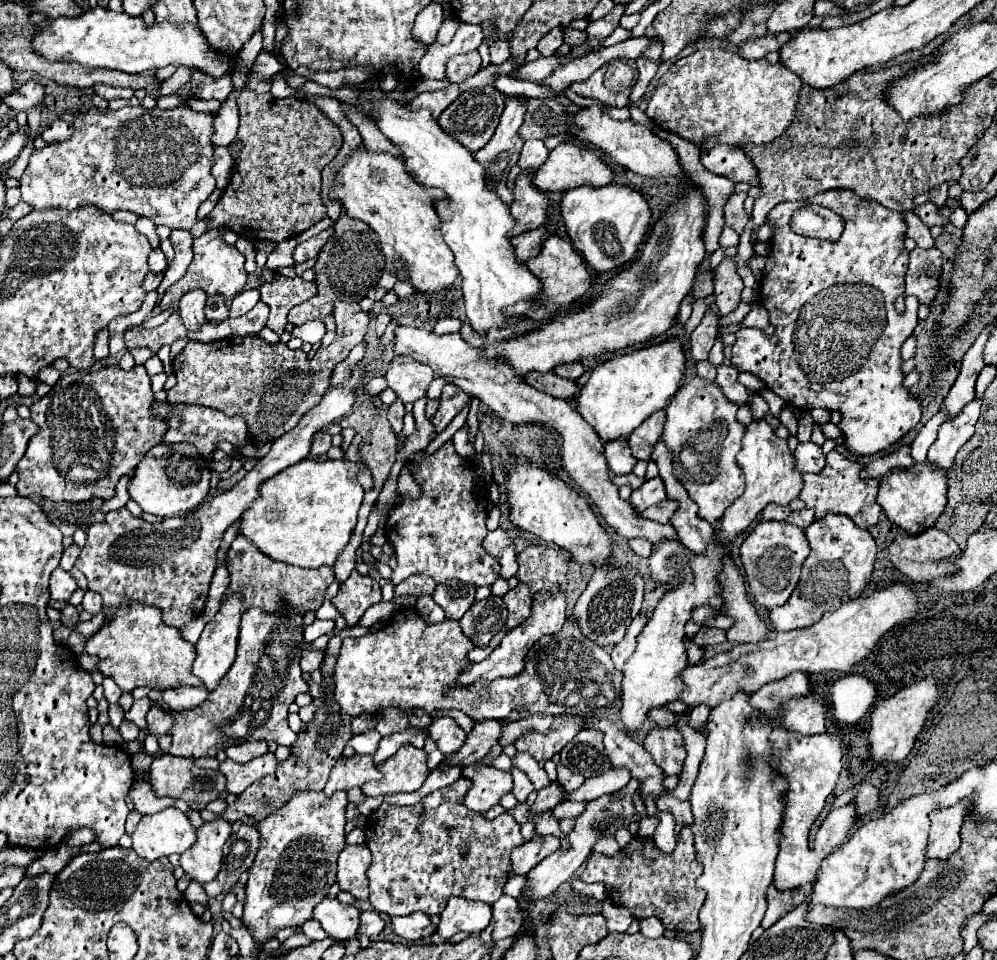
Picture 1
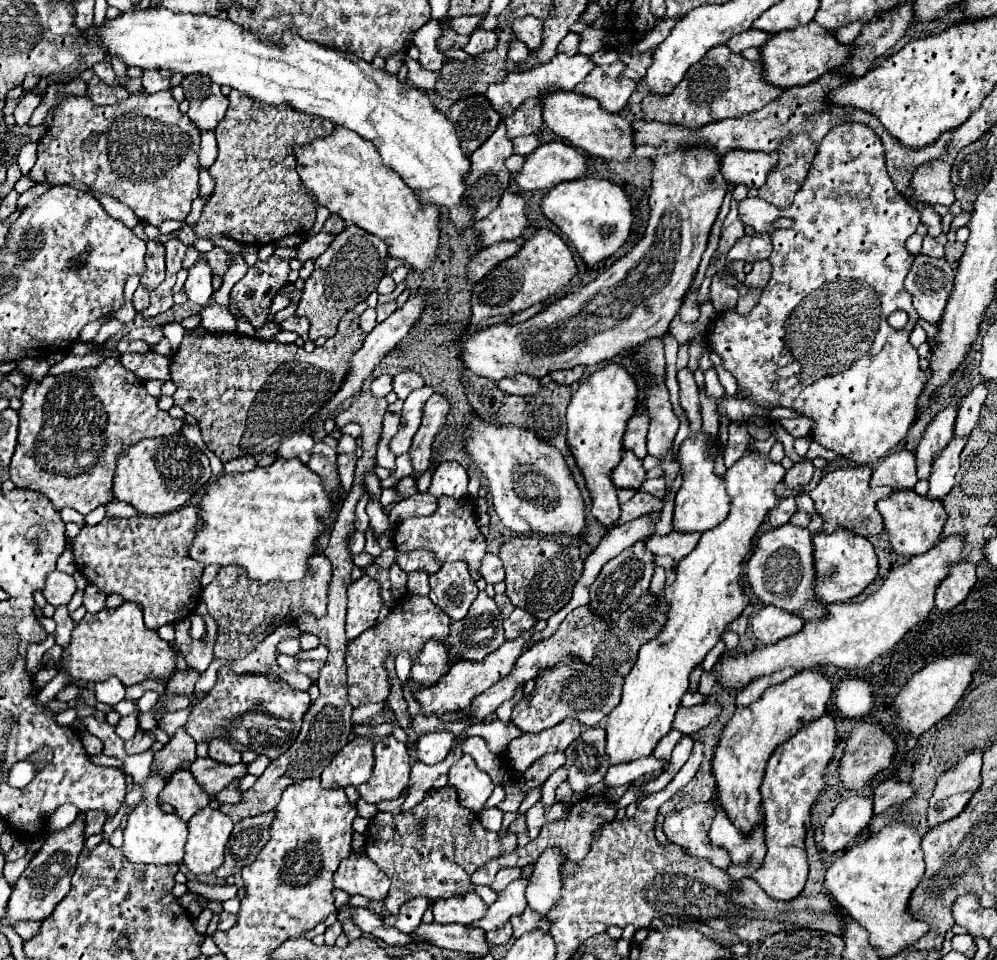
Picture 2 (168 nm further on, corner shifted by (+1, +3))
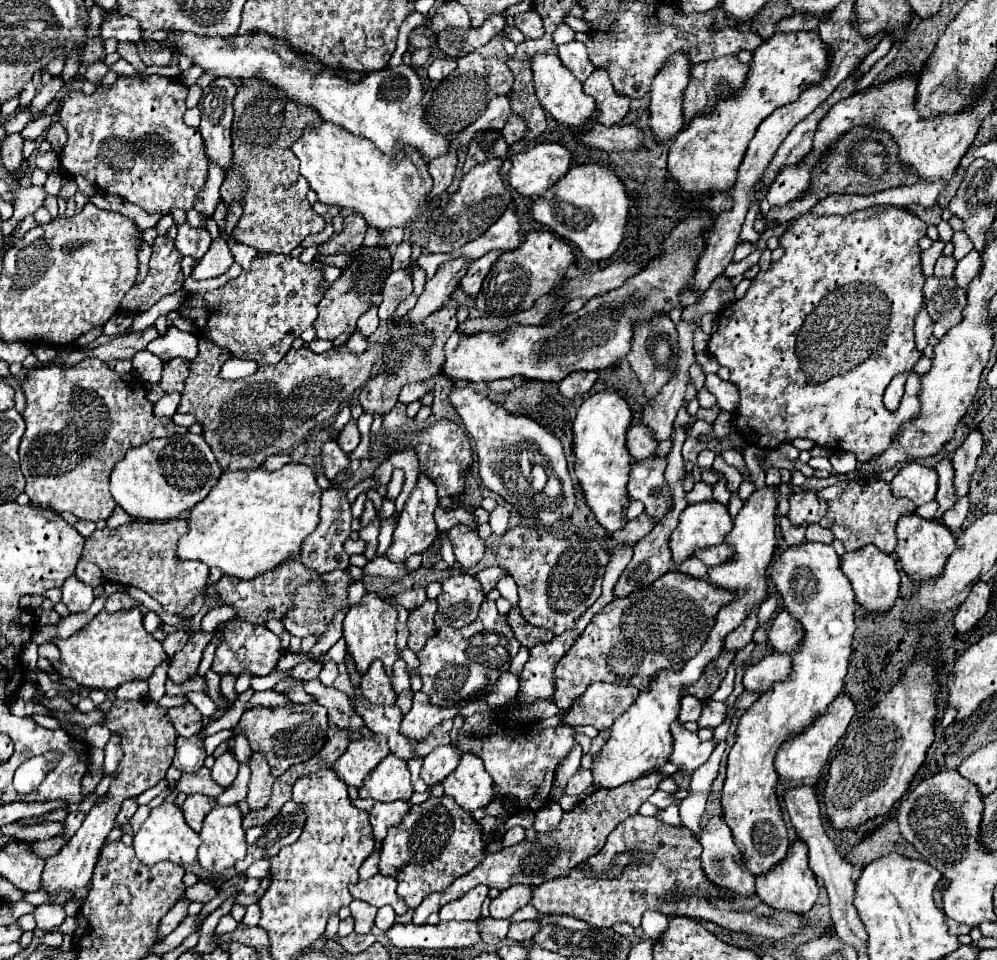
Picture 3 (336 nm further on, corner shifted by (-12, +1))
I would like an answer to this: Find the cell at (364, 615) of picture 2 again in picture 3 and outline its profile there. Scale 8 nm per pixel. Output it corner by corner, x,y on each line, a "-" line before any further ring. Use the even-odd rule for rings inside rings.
375,592
365,594
359,604
355,604
355,606
349,608
349,612
345,614
345,620
343,620
343,638
347,642
347,652
353,658
355,670
359,674
365,674
369,670
371,662
381,660
383,668
385,668
385,672
387,672
387,676
391,680
391,676
393,676
393,664
399,658
397,644
395,644
395,636
397,636
395,622
397,622
395,608
389,606
387,600
381,598

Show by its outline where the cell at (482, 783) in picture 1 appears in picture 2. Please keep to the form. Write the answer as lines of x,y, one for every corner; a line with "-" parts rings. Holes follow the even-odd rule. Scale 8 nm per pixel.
464,754
462,760
452,766
452,770
448,772
448,784
456,788
458,802
476,814
484,810
486,800
496,788
492,778
484,770
480,770
468,754

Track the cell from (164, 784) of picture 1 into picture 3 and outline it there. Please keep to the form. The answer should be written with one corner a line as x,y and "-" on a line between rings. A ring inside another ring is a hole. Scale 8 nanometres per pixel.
203,794
187,796
185,804
181,806
181,808
183,808
183,814
185,814
185,822
187,822
195,832
199,832
203,818
209,814
209,810
211,810
213,806
215,806
215,798
209,798
209,796
203,796

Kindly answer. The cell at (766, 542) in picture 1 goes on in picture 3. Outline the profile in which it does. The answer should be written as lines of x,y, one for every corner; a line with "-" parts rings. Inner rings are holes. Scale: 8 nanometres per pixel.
805,542
801,546
793,546
783,550
783,554
771,564
771,580
777,586
777,590
783,596
783,606
787,612
797,618
803,626
803,640
797,650
791,652
791,674
787,680
775,682
739,720
737,726
737,738
729,752
729,764
727,764
727,780
723,786
723,818
731,826
733,840
743,854
743,862
747,870
755,876
767,872
775,864
779,864
787,850
789,850
789,836
787,826
781,816
781,808
775,794
777,784
777,772
773,768
773,758
779,750
779,746
791,738
803,732
817,716
821,716
827,706
837,698
837,694
843,690
843,680
847,674
853,634
855,634
855,594
851,588
851,582
841,572
839,556
835,554
833,546
819,544
819,542

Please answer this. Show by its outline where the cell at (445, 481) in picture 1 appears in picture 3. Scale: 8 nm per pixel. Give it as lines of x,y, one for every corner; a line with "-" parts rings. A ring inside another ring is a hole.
463,524
455,526
449,534
439,534
439,538
453,542
455,558
463,568
473,568
485,554
485,540
477,536
477,530
469,530

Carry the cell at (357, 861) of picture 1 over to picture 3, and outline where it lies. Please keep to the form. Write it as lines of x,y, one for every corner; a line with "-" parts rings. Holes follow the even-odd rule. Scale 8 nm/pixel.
375,874
369,880
363,880
363,882
357,882
355,886
349,886
349,892
355,900
363,900
375,908
389,904
389,906
393,906
397,916
403,916
407,912
407,906
403,902
403,898
395,892
395,888
397,888
397,880

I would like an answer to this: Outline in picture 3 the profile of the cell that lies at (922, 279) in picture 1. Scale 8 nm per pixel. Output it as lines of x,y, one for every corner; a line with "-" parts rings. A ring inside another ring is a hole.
931,276
925,282
923,294
927,312
933,320
933,336
943,338
963,318
963,308
967,304
965,292
955,284
953,278

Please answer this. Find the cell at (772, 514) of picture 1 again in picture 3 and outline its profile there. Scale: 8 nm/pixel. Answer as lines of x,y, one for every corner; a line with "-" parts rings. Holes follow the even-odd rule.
781,518
779,526
781,526
781,534
783,534
783,540
787,546
799,546
801,542
805,542
805,528
803,526
793,528
787,518

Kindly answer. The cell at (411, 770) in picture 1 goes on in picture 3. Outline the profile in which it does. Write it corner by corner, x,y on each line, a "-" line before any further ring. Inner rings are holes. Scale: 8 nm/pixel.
393,754
379,762
377,770
365,778
365,786
359,788
359,798
371,798
377,802
409,800
411,794
413,790
407,762

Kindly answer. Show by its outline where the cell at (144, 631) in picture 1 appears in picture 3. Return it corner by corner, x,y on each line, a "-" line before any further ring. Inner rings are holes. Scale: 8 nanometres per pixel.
101,610
87,626
67,640
55,638
53,644
59,648
61,658
53,662
53,668
63,678
75,680
85,688
113,690
123,682
147,680
151,672
167,660
163,646
143,628
143,616
139,610
129,612
107,612

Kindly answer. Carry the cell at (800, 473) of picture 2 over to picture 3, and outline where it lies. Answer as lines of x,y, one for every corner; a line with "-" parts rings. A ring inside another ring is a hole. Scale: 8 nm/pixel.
815,490
809,492
799,492
791,496
791,508
789,508
789,522
793,522
793,526
809,526
809,524
817,524
823,514
825,514
825,500
817,498

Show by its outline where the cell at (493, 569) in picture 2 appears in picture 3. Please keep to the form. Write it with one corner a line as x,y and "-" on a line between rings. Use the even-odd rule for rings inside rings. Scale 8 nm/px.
493,566
493,568
489,568
489,570
481,570
481,572
475,574
475,578
481,582
481,588
483,588
485,594
489,594
489,592
495,588
497,580
503,578
503,576
507,576
507,572
501,570
501,568
497,568
497,566

